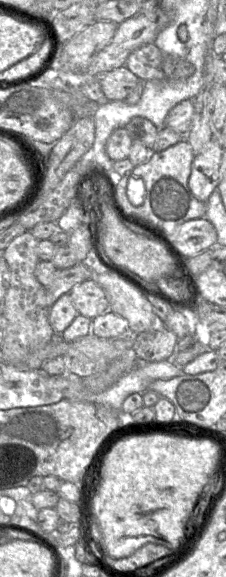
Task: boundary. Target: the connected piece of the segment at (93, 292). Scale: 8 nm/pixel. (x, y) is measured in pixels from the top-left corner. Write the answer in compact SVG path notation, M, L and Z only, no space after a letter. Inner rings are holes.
M86 280L70 291L78 314L90 319L109 311L109 302L104 290L94 281Z

